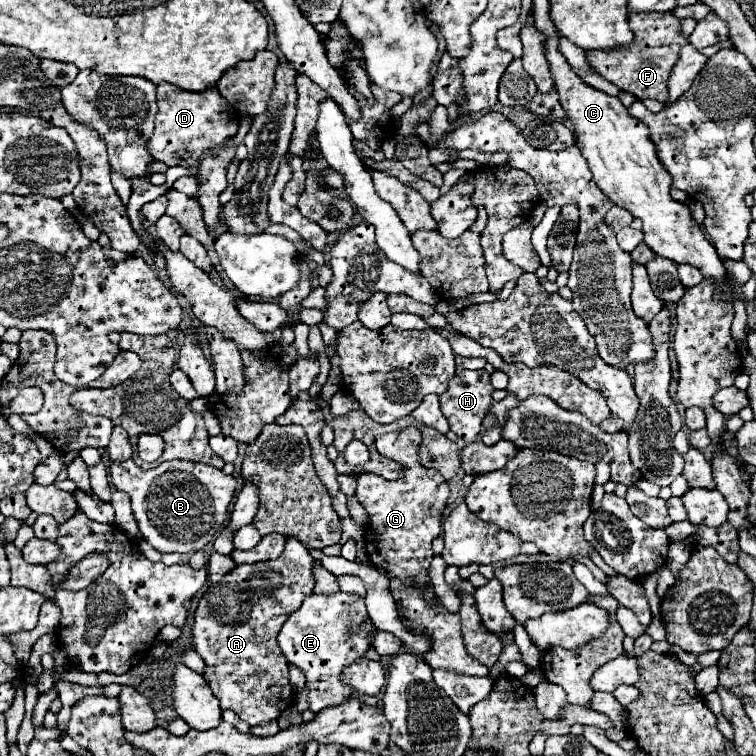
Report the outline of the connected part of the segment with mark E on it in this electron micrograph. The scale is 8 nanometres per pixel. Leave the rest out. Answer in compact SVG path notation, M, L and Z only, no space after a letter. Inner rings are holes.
M344 591L332 595L308 595L300 609L292 613L278 633L278 645L290 665L296 665L306 675L306 693L312 711L324 709L326 705L342 703L350 697L350 689L342 685L340 673L344 665L364 657L370 649L370 633L374 623L366 611L364 597L350 595Z

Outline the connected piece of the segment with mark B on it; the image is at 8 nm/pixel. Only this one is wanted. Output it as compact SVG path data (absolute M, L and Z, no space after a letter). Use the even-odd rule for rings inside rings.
M130 459L112 463L108 471L114 487L130 495L142 537L160 553L196 553L210 545L226 521L228 505L236 489L232 475L224 475L220 469L204 463L178 459L148 471L136 467Z

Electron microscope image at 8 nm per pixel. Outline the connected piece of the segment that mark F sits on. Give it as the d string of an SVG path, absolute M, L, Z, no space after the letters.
M630 13L630 29L634 31L634 41L620 49L608 49L598 53L586 53L590 65L620 87L632 93L636 99L656 99L668 103L668 77L680 57L680 49L688 43L688 37L680 29L680 21L674 13Z

